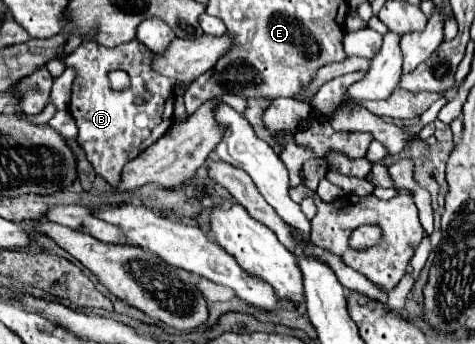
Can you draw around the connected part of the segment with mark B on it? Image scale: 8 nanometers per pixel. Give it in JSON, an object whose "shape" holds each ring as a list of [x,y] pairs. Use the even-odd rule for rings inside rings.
{"shape":[[[90,33],[82,45],[70,53],[64,63],[76,67],[76,77],[72,83],[70,113],[78,125],[78,143],[86,151],[88,161],[100,177],[104,177],[112,187],[120,183],[120,173],[126,161],[138,157],[146,149],[146,141],[158,141],[172,125],[174,109],[174,87],[176,81],[158,75],[148,61],[148,47],[142,43],[124,43],[114,48],[86,49],[98,47],[96,33]],[[122,69],[130,75],[130,87],[126,91],[114,91],[108,83],[108,73]],[[142,95],[146,103],[142,107],[134,105],[134,99]]]}

